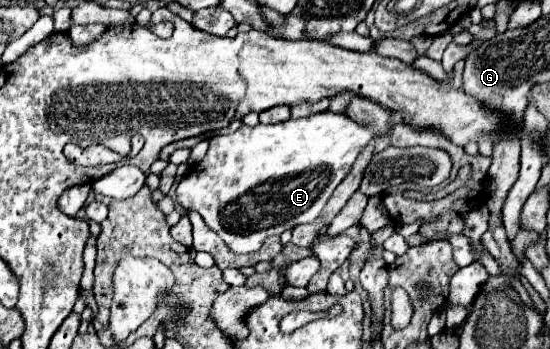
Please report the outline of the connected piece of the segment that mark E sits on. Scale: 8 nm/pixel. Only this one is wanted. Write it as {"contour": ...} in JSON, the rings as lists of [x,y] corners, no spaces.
{"contour":[[[333,111],[287,119],[275,125],[241,125],[241,129],[231,135],[215,135],[209,139],[209,151],[203,161],[197,163],[191,169],[191,175],[177,185],[177,203],[187,211],[193,209],[201,213],[205,223],[229,245],[231,251],[259,251],[267,237],[281,235],[299,223],[313,223],[373,137],[373,125],[357,123],[349,115]]]}

